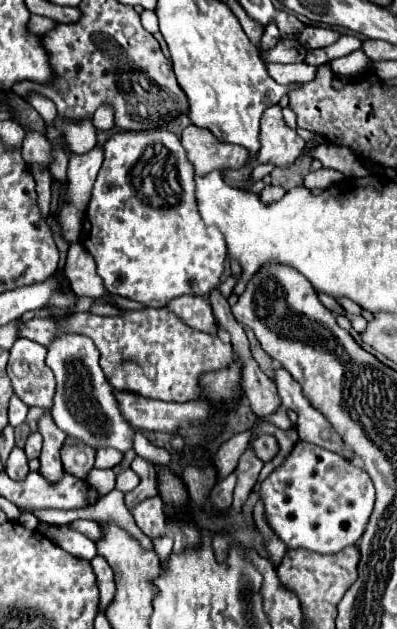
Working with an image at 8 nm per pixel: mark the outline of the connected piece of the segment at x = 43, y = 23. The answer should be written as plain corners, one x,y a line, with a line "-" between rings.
31,16
31,20
29,20
29,30
31,30
33,34
37,34
37,36
47,34
47,32
53,30
55,26
57,26
57,22
51,20
51,18
45,18
45,16

